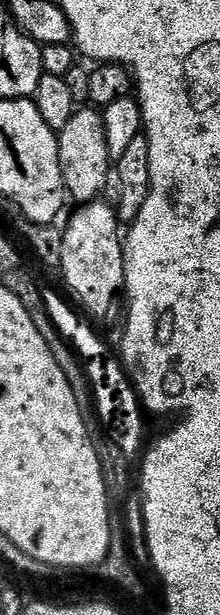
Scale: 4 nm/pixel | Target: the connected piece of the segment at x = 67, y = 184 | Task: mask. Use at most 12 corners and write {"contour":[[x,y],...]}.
{"contour":[[79,107],[57,133],[63,187],[100,196],[113,173],[103,114]]}

